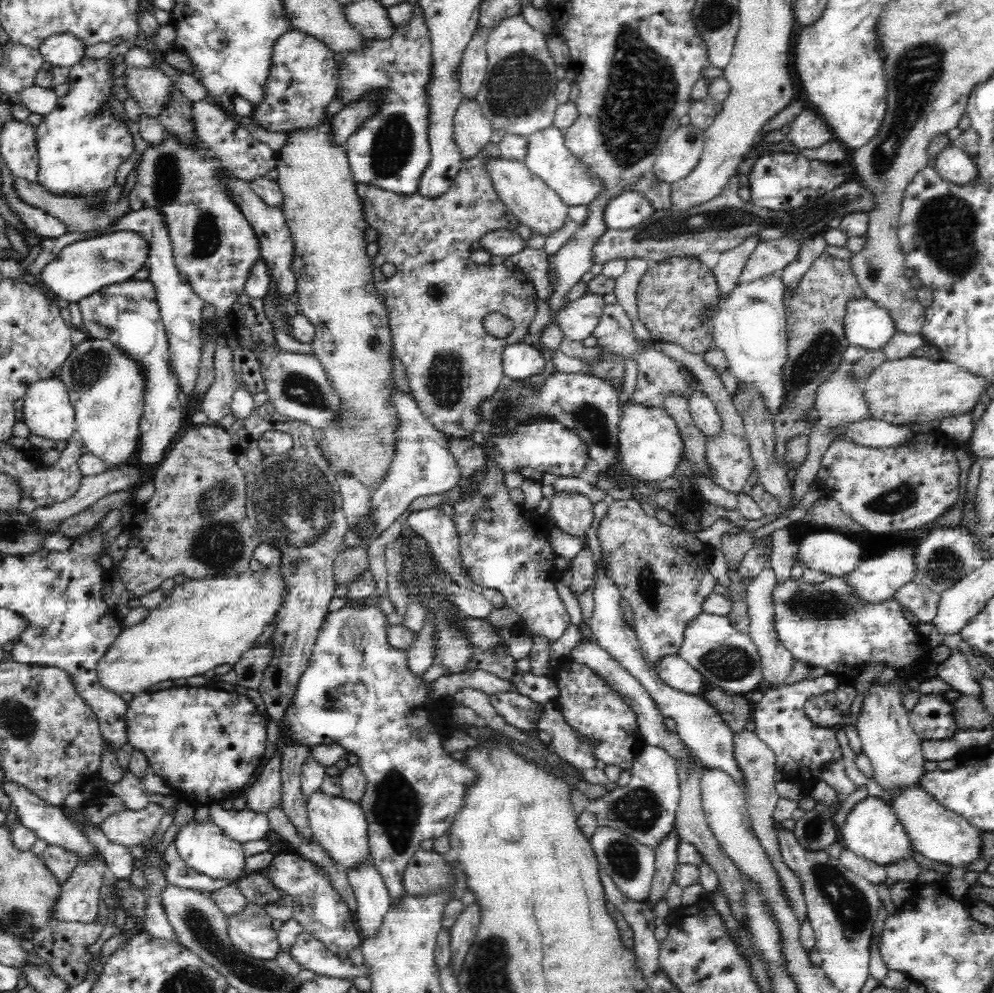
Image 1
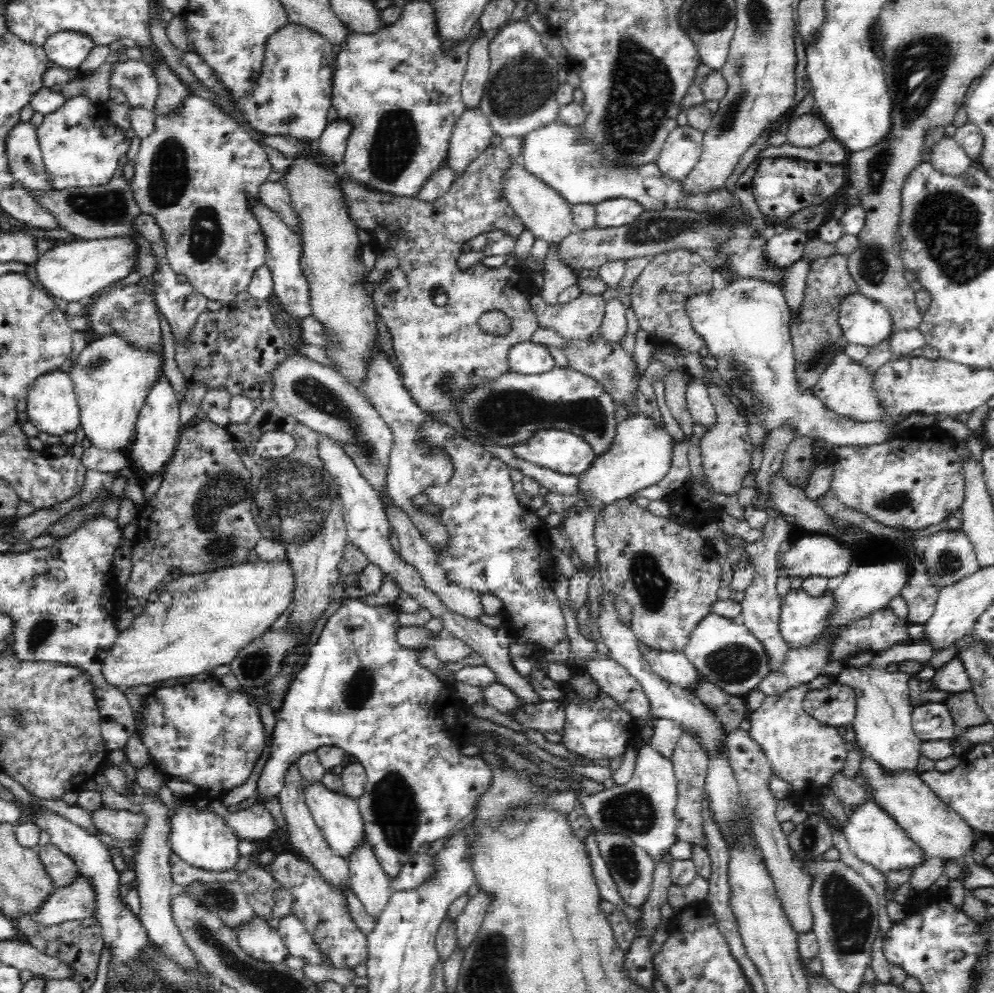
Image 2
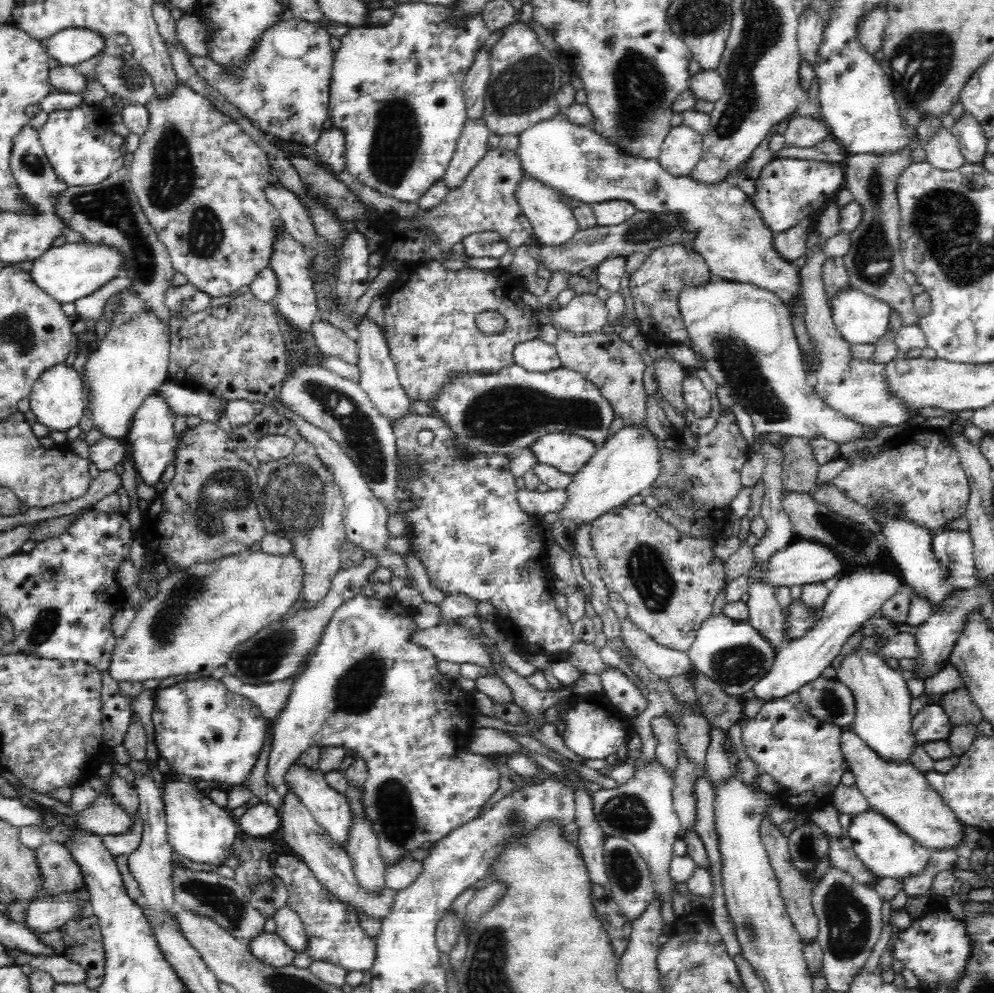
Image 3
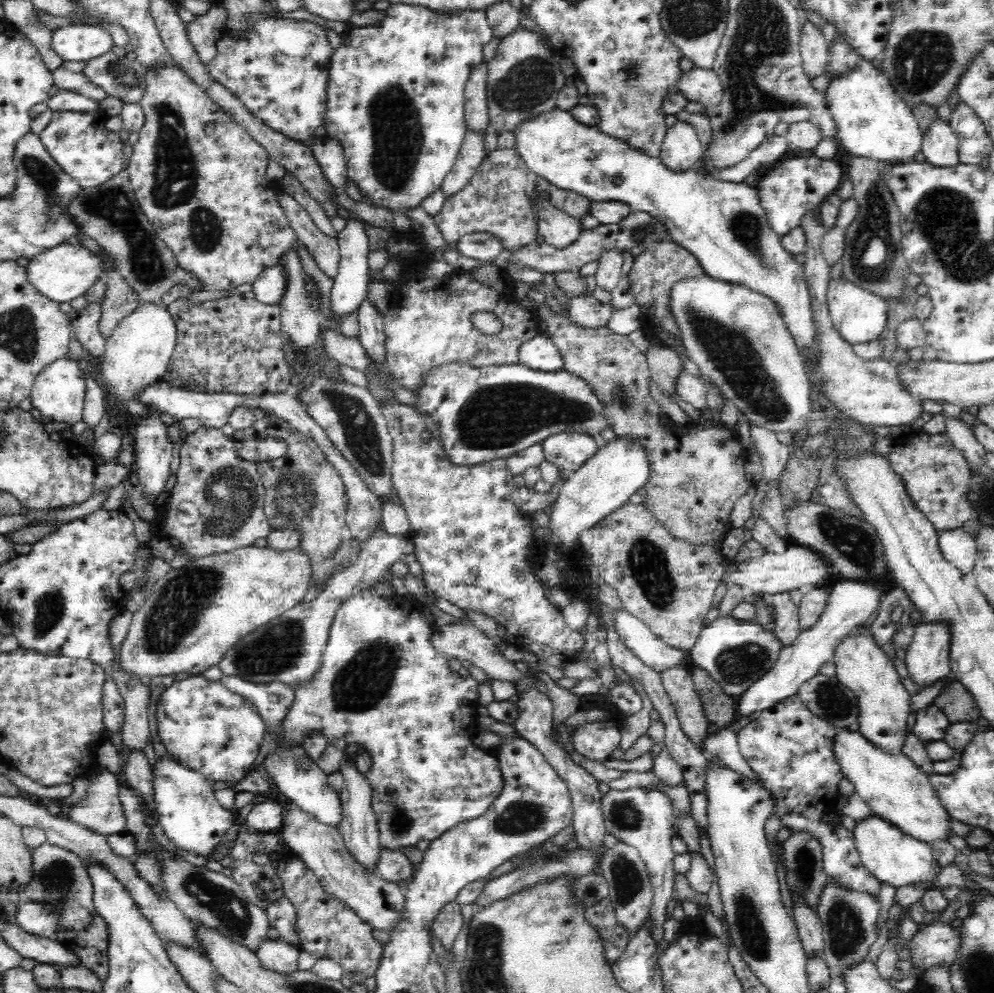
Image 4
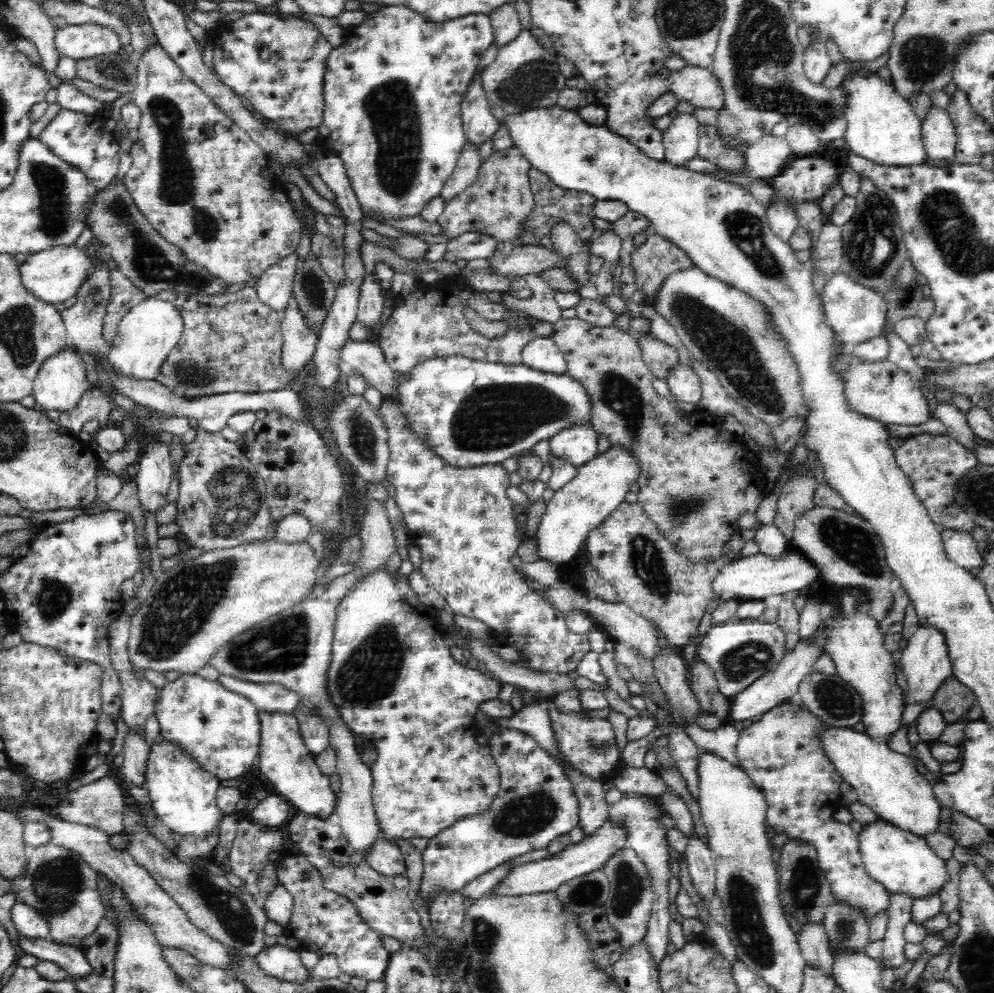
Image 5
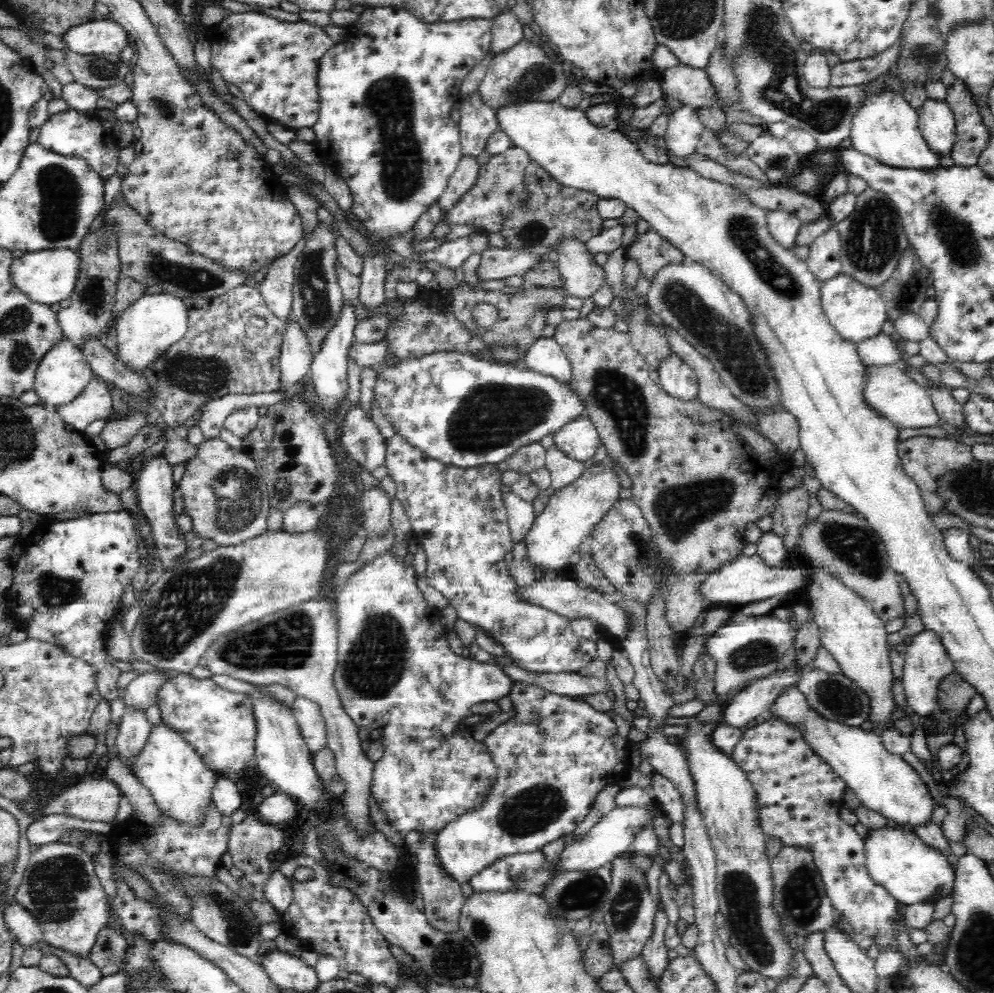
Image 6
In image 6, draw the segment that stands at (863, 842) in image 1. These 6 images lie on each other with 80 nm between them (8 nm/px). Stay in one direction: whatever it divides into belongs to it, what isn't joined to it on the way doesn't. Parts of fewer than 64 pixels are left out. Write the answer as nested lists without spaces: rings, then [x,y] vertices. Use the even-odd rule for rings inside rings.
[[[886,826],[870,829],[864,838],[865,867],[874,882],[882,885],[897,902],[936,902],[953,892],[955,870],[950,867],[947,856],[928,846],[914,832],[900,827]]]

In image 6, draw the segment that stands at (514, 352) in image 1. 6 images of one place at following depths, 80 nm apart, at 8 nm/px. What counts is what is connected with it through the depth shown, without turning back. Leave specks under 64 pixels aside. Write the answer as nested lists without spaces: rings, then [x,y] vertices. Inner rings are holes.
[[[540,337],[537,339],[524,352],[523,362],[524,366],[534,372],[552,376],[560,382],[572,384],[570,380],[572,378],[570,363],[553,338]]]

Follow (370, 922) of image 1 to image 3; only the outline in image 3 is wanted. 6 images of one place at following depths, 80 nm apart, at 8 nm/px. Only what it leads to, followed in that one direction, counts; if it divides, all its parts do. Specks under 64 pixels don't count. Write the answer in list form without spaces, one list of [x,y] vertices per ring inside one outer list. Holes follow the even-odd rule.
[[[348,786],[344,795],[350,803],[352,815],[350,837],[347,838],[345,851],[353,862],[360,885],[365,887],[366,891],[379,895],[386,887],[387,865],[382,862],[381,854],[378,853],[377,835],[362,810],[362,787]]]

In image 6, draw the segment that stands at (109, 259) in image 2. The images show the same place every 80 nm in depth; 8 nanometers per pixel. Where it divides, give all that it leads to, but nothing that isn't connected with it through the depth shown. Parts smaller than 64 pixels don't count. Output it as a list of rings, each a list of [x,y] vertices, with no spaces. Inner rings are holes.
[[[55,249],[55,250],[40,250],[38,252],[27,252],[21,258],[14,259],[10,268],[11,278],[14,281],[14,286],[22,293],[26,294],[30,300],[38,304],[46,304],[51,306],[56,302],[71,296],[75,290],[78,276],[80,276],[80,252],[78,249]]]

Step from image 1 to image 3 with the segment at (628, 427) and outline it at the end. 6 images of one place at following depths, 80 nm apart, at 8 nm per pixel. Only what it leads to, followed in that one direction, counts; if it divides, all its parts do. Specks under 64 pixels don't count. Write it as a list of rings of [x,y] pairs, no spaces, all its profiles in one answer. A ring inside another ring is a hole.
[[[631,425],[629,428],[620,428],[612,434],[604,443],[604,446],[596,449],[592,458],[571,478],[571,484],[566,488],[567,501],[558,513],[562,520],[568,520],[574,528],[585,522],[592,522],[601,514],[628,502],[636,494],[644,494],[653,486],[655,479],[659,477],[659,446],[657,436],[653,432],[647,432],[639,425]]]

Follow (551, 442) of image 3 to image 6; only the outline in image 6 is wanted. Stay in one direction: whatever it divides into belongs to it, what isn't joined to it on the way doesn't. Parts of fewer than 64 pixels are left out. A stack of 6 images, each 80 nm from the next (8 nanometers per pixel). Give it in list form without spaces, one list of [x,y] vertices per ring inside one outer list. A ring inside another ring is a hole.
[[[586,416],[574,418],[553,436],[553,444],[568,457],[586,463],[601,444],[593,422]]]

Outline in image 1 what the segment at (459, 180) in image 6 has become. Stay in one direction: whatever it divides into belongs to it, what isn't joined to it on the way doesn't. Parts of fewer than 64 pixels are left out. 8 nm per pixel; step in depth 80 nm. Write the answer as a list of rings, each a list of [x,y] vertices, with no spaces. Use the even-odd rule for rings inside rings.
[[[466,96],[454,115],[454,140],[463,161],[477,155],[490,140],[493,124],[484,116],[475,96]]]

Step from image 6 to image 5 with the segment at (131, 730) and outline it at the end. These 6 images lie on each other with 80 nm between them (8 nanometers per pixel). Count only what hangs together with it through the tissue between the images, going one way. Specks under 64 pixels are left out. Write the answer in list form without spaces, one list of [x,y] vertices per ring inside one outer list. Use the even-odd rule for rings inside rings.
[[[128,734],[124,742],[122,758],[119,760],[121,773],[134,785],[147,788],[147,756],[150,750],[144,741],[144,734]]]

